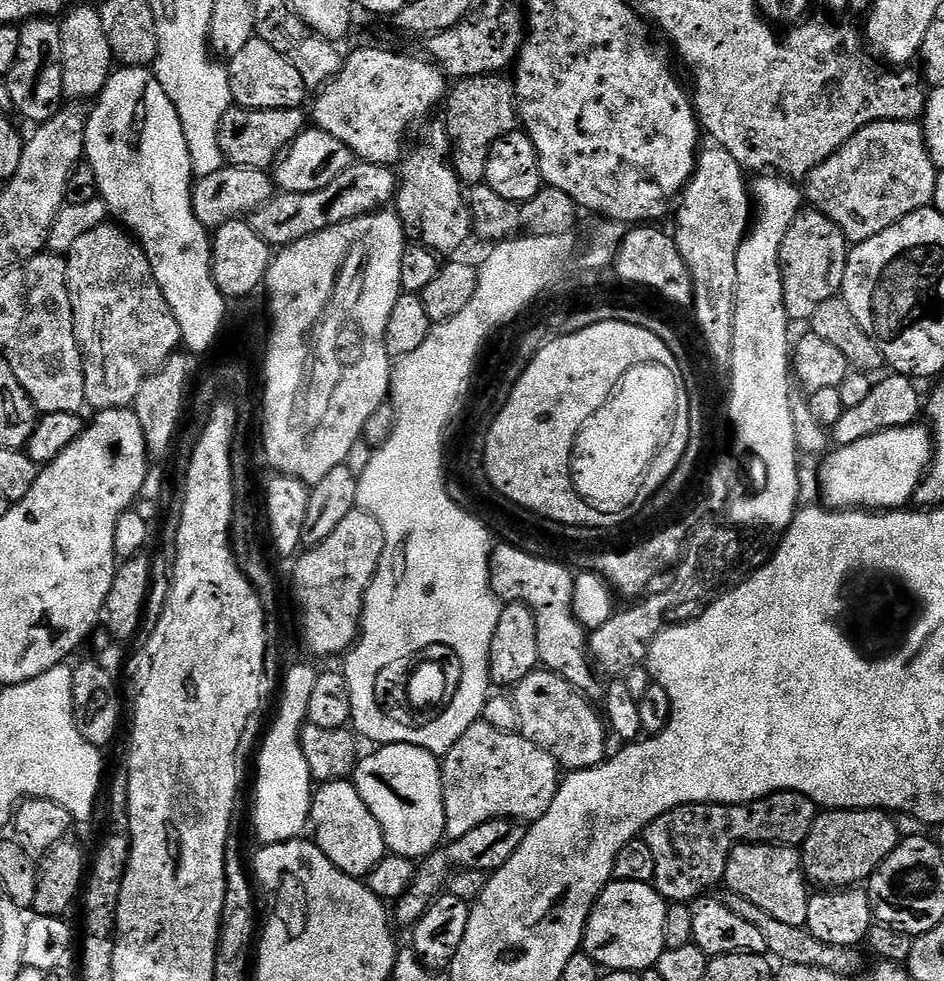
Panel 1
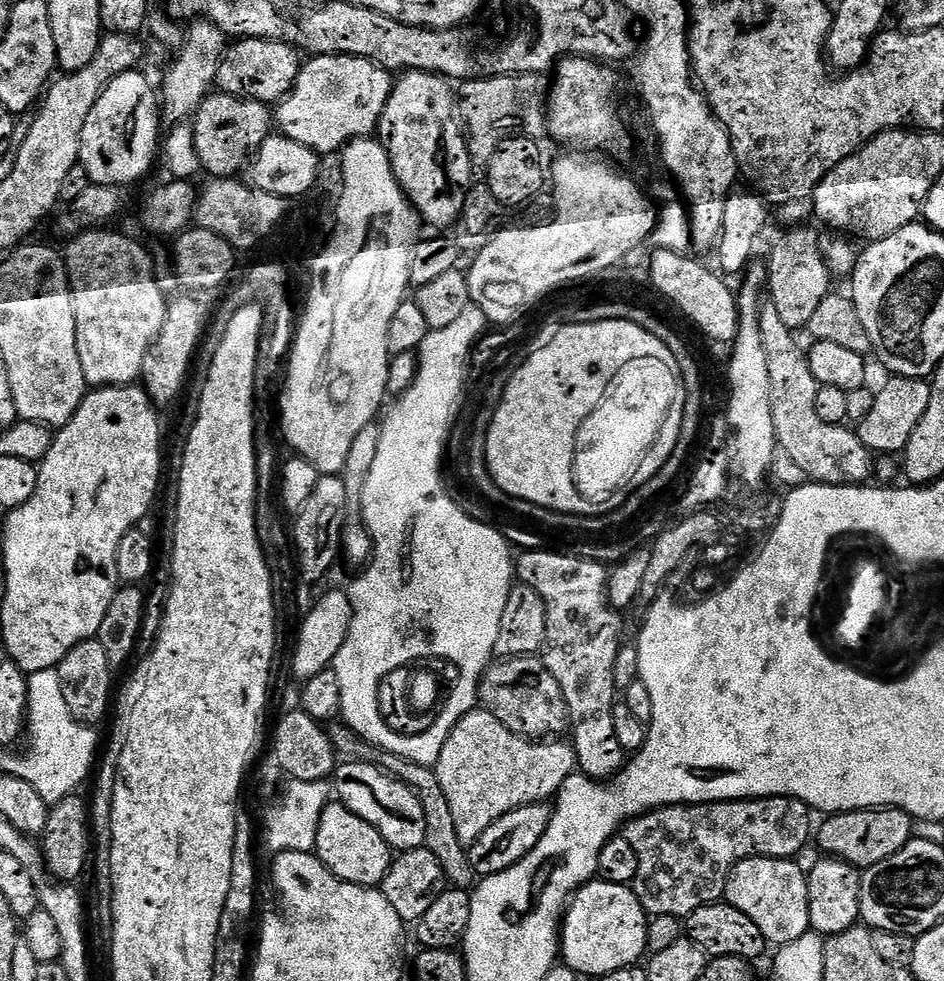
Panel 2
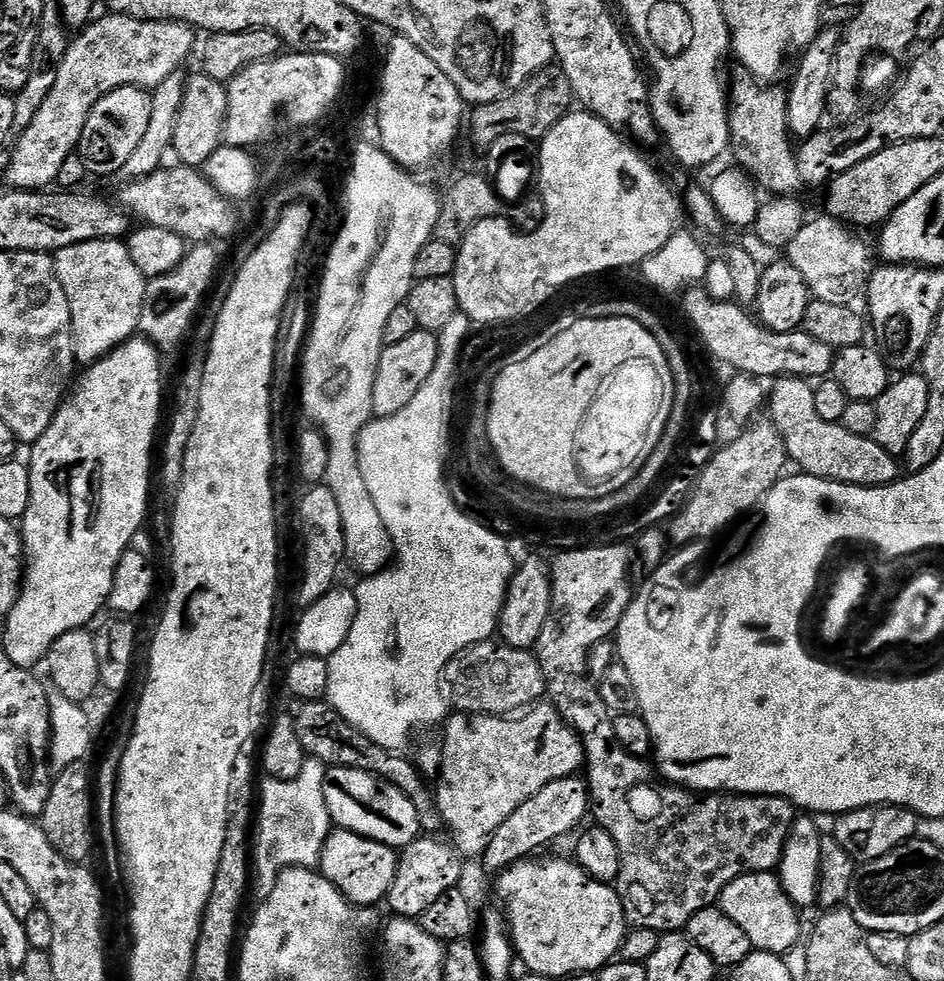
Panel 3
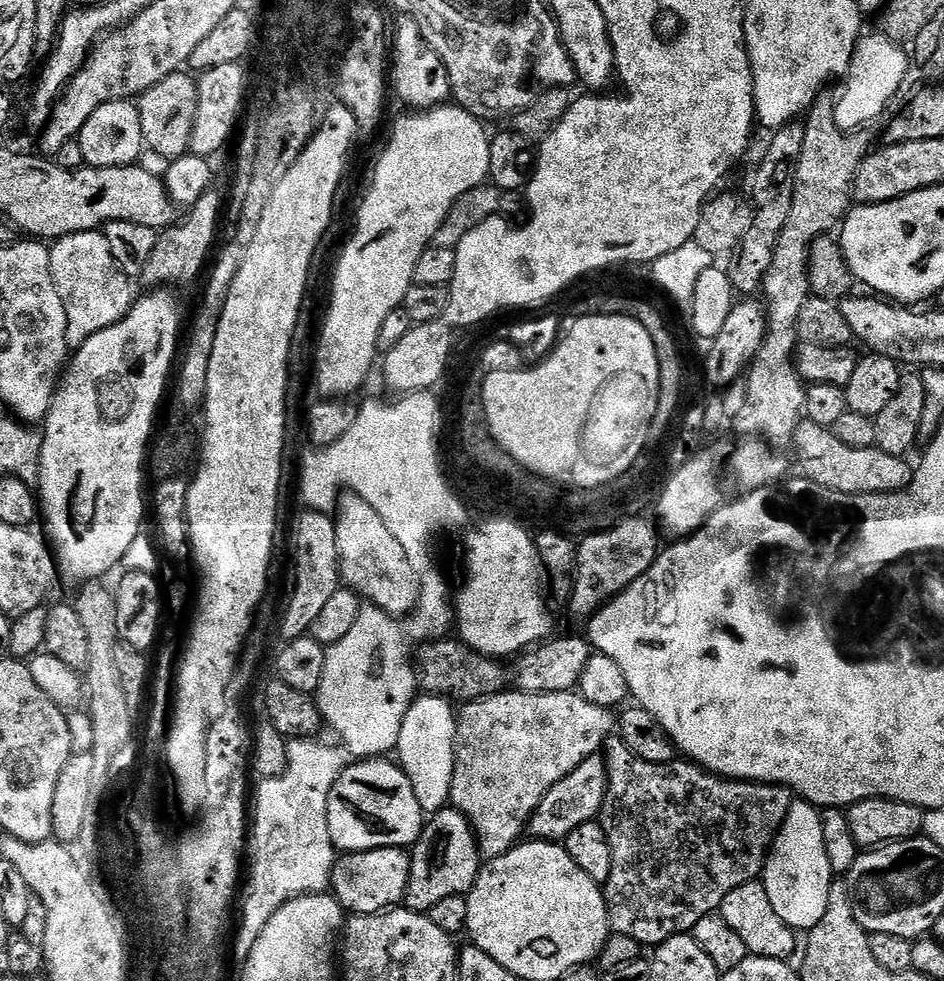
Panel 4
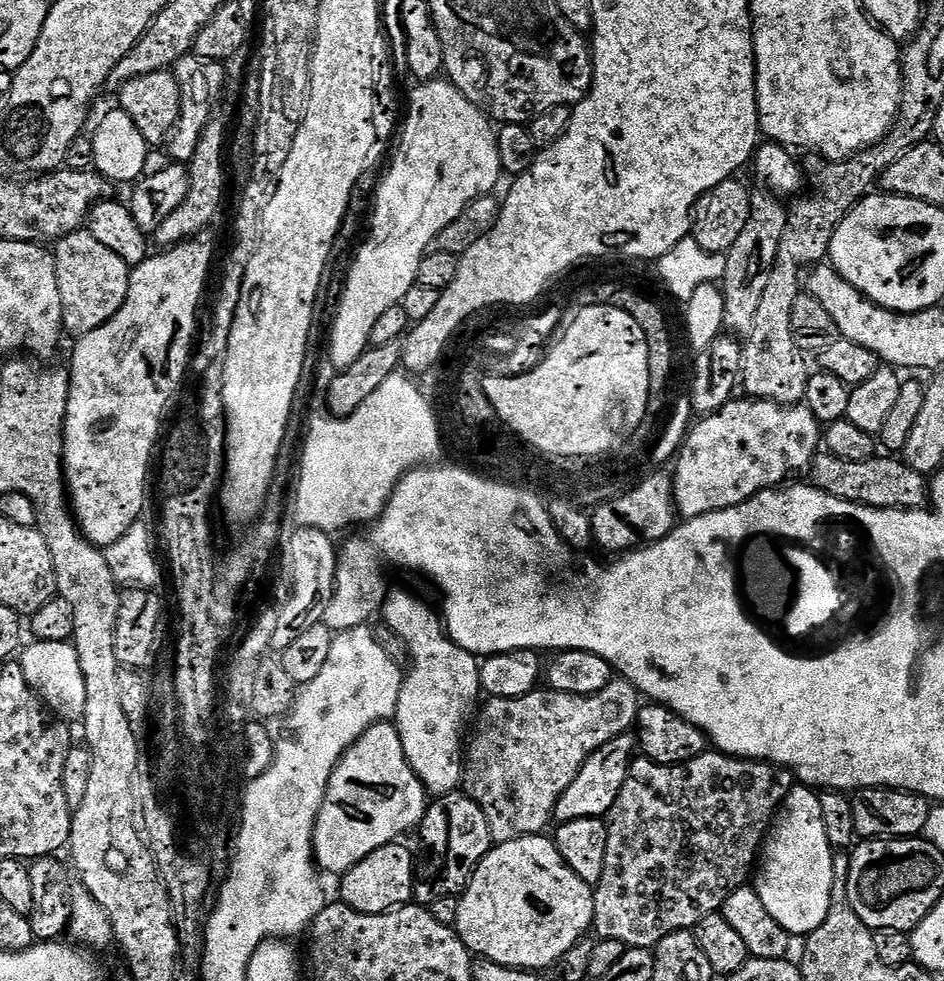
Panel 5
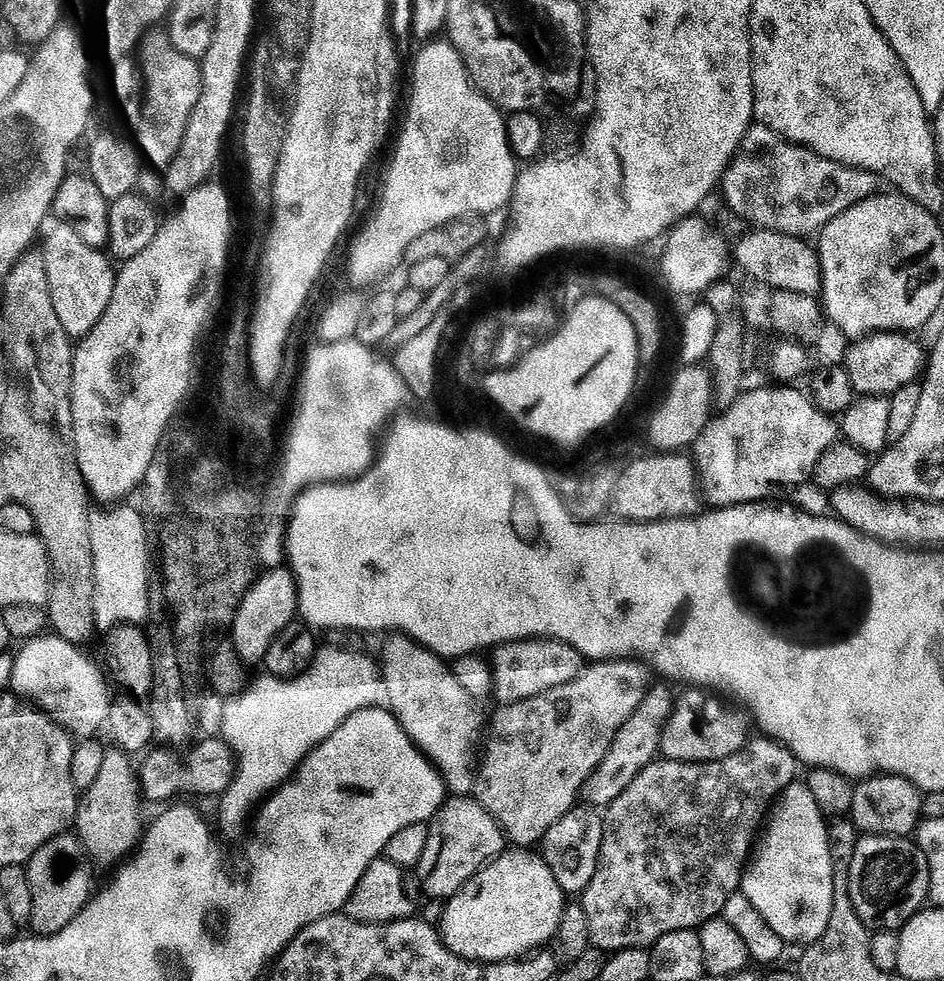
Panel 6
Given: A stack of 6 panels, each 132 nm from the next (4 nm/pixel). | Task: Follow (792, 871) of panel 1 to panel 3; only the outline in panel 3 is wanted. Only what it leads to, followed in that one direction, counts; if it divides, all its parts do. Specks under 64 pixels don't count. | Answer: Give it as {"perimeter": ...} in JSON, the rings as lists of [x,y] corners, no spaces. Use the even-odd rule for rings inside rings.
{"perimeter":[[[775,871],[751,872],[734,878],[734,882],[730,882],[730,886],[722,890],[718,907],[726,914],[726,918],[730,918],[745,931],[746,938],[750,938],[755,951],[768,951],[770,954],[783,957],[801,943],[801,909],[797,908],[795,902],[786,894]]]}

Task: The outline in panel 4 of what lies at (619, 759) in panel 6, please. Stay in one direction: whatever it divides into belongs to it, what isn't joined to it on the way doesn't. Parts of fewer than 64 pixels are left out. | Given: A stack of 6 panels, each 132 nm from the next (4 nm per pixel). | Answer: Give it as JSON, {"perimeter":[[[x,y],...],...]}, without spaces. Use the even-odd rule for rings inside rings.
{"perimeter":[[[597,754],[586,758],[578,770],[570,770],[562,782],[558,782],[538,802],[538,810],[528,819],[527,831],[535,839],[549,842],[563,842],[570,830],[578,830],[578,826],[593,823],[599,817],[606,790],[608,789],[608,768],[604,765],[603,755]]]}

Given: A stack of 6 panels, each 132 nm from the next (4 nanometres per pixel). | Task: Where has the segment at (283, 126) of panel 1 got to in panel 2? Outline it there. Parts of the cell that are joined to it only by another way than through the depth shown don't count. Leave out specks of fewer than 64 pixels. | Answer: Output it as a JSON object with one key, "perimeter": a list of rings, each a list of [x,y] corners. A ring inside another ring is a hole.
{"perimeter":[[[216,90],[205,96],[191,126],[201,169],[212,178],[236,178],[248,168],[256,149],[273,131],[274,116],[269,105]]]}

